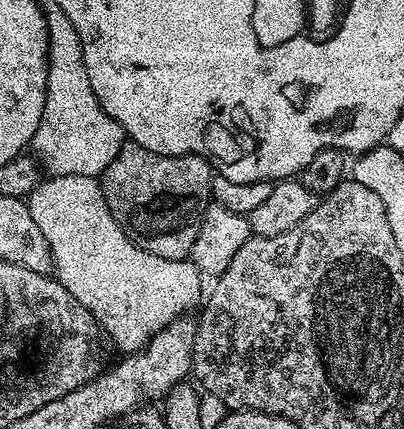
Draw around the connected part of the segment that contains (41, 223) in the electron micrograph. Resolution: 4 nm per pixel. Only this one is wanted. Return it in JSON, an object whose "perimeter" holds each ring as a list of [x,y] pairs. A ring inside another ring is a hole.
{"perimeter":[[[47,176],[42,179],[42,182],[31,194],[27,195],[25,201],[31,213],[31,225],[41,232],[44,243],[51,255],[54,277],[58,278],[59,283],[95,317],[98,329],[106,337],[108,334],[123,349],[123,352],[140,351],[158,330],[164,330],[169,323],[174,322],[177,318],[184,317],[188,312],[191,312],[187,310],[194,308],[195,301],[199,298],[199,281],[201,281],[199,269],[190,260],[165,260],[161,256],[153,256],[149,252],[142,250],[137,244],[133,244],[129,240],[129,236],[125,236],[125,232],[117,224],[117,220],[113,220],[113,216],[105,204],[103,187],[99,178],[90,178],[89,176]]]}

